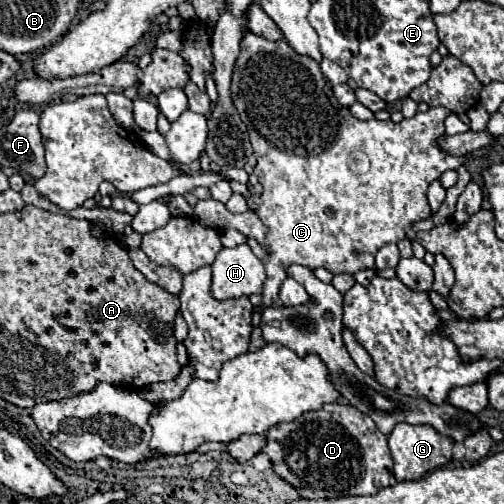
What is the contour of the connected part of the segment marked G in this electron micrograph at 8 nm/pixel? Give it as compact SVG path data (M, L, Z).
M398 423L394 431L388 437L390 453L394 459L394 477L398 481L416 481L424 477L426 473L434 471L436 467L444 467L452 461L452 447L454 439L438 433L430 425L410 425L410 423Z

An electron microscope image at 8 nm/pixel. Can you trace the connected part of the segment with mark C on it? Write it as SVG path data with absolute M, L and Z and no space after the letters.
M248 33L244 39L242 39L242 45L240 45L240 57L236 61L236 67L234 67L234 75L232 75L232 101L234 101L234 107L238 109L240 113L240 119L244 121L244 125L248 127L248 135L250 135L250 143L254 147L254 155L258 159L256 167L254 167L254 173L258 171L258 181L262 183L264 191L262 191L262 203L260 203L260 209L256 211L258 217L262 219L262 223L268 227L268 237L266 237L266 247L268 247L268 261L265 262L266 283L263 286L262 292L262 305L256 307L256 309L264 309L264 307L270 307L272 303L276 303L278 299L278 291L280 291L280 285L284 279L286 279L286 267L292 265L292 263L298 263L298 265L304 265L308 269L316 269L316 267L324 267L328 269L330 273L338 275L338 273L348 273L348 275L354 275L362 269L376 269L374 265L374 255L378 253L378 249L384 245L384 243L392 243L392 241L402 241L406 239L406 231L416 223L416 221L422 221L426 217L432 215L430 211L430 205L428 205L428 199L426 199L426 189L432 181L440 179L440 175L448 169L458 169L462 163L468 161L468 157L484 157L488 153L492 153L492 147L482 147L482 149L476 149L474 153L468 153L468 155L462 155L462 157L454 157L454 155L448 155L440 145L438 145L438 139L444 135L444 119L448 115L448 109L446 107L430 107L430 111L426 113L416 113L412 119L404 119L400 123L392 123L392 121L378 121L378 119L372 119L372 121L360 121L356 119L348 107L342 107L340 103L334 101L334 97L330 97L330 91L326 91L326 85L328 81L324 79L322 71L320 71L320 65L312 59L312 57L306 57L306 55L300 55L300 53L294 53L294 49L290 49L290 45L286 45L286 41L268 41L268 39L262 39L254 33Z

